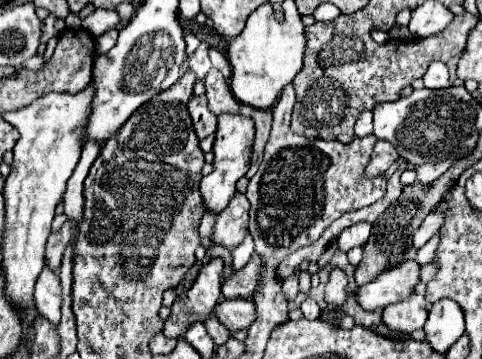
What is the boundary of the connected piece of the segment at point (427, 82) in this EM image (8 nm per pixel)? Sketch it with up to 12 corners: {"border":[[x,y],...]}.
{"border":[[432,61],[422,81],[428,89],[448,87],[446,63]]}

